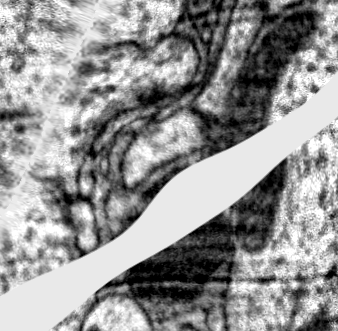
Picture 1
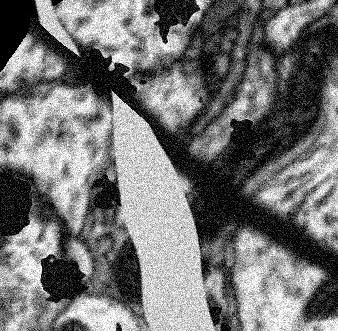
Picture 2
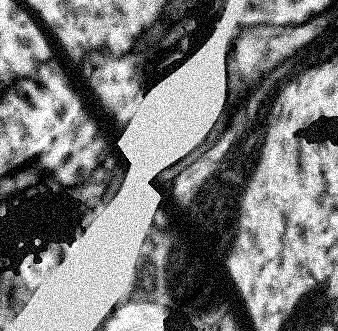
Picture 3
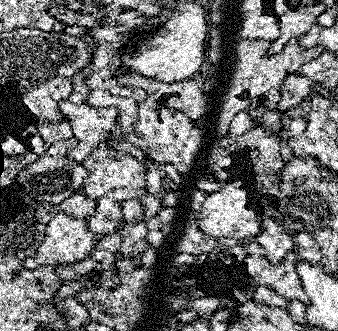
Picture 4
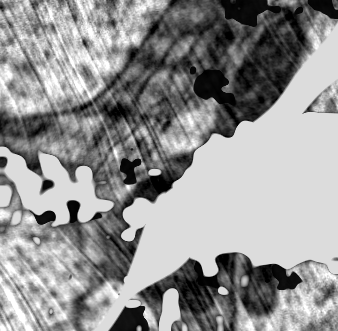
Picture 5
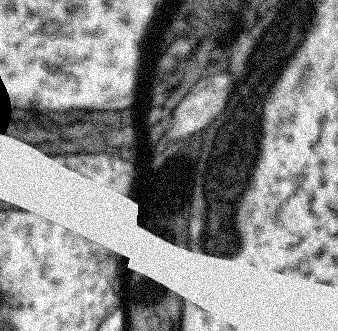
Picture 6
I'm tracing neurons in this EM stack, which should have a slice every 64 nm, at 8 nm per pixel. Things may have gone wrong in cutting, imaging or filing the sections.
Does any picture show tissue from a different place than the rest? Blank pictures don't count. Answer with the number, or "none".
4

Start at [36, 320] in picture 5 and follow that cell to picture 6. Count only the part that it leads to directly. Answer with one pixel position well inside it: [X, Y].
[56, 289]

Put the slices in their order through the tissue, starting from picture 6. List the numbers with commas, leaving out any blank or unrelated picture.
6, 5, 1, 2, 3

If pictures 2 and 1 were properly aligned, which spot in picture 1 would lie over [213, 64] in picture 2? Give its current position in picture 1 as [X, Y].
[202, 34]

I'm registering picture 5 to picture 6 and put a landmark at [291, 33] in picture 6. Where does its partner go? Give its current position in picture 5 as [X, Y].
[281, 54]

